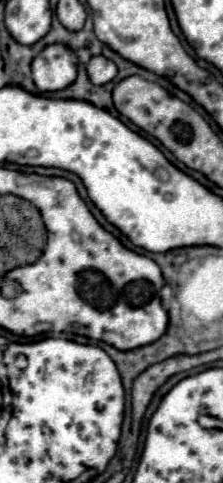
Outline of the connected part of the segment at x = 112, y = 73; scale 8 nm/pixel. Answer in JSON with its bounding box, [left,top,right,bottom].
[86,55,116,85]

